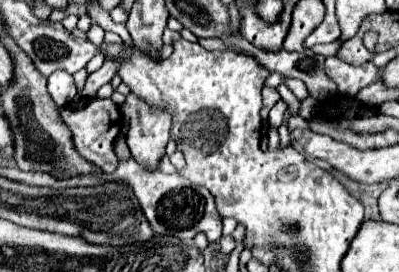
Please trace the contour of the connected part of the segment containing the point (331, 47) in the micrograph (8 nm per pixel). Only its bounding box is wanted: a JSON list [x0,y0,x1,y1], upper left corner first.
[312,41,342,57]

